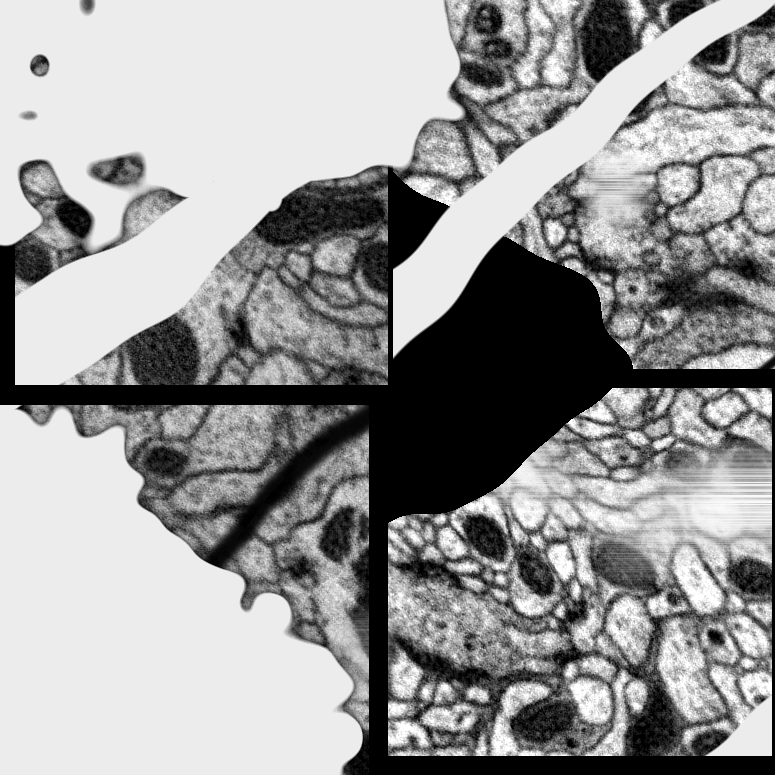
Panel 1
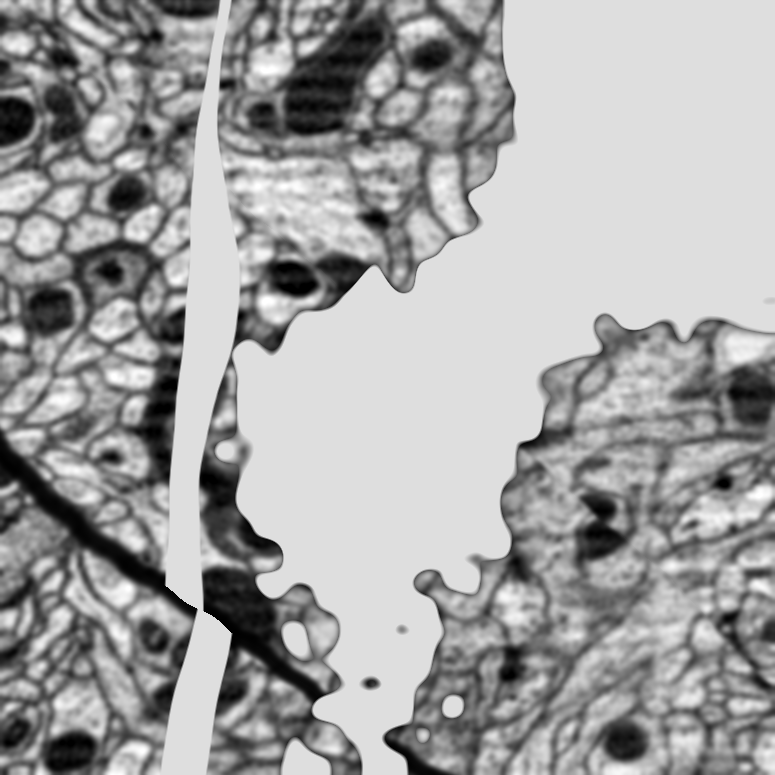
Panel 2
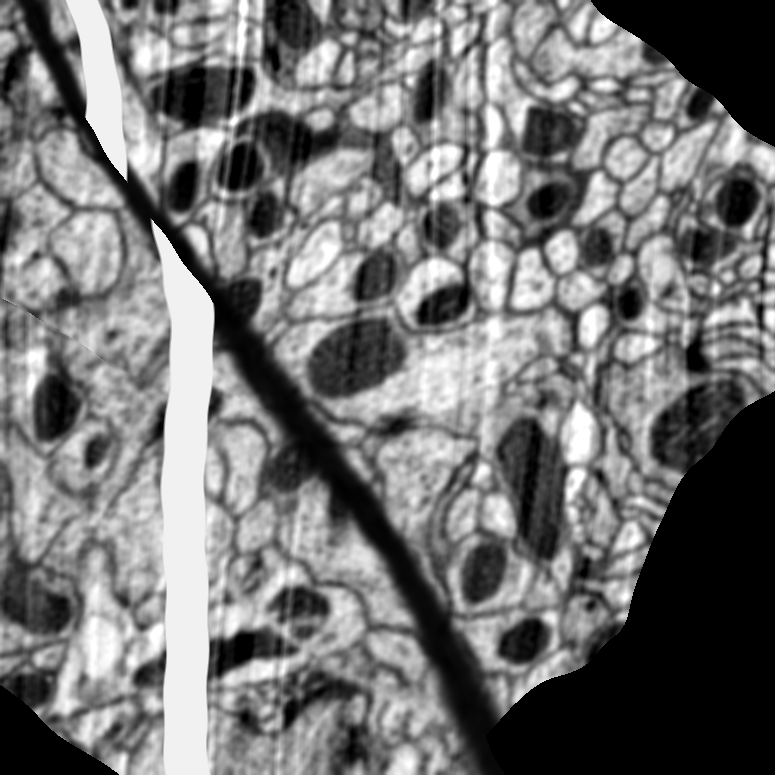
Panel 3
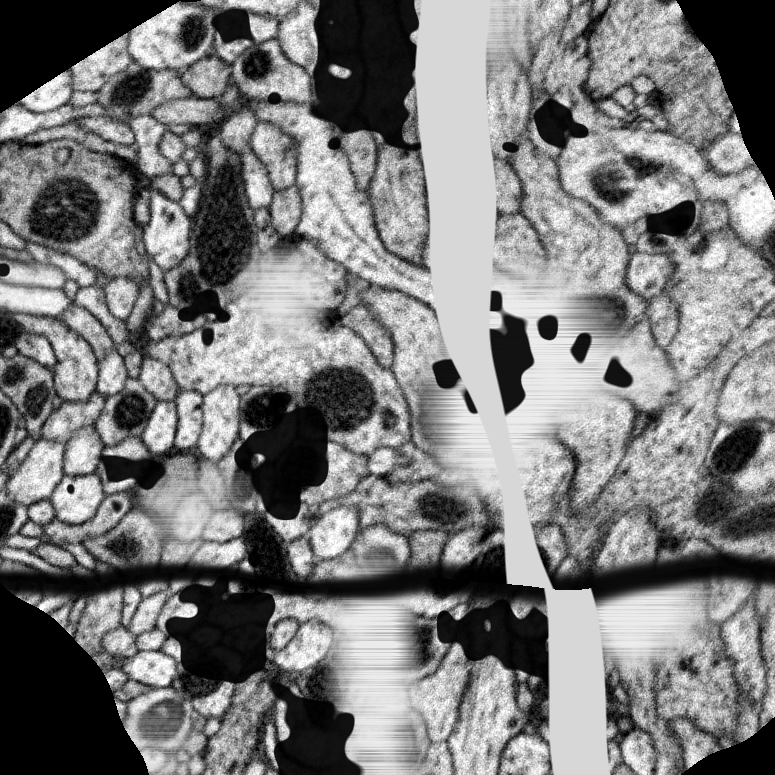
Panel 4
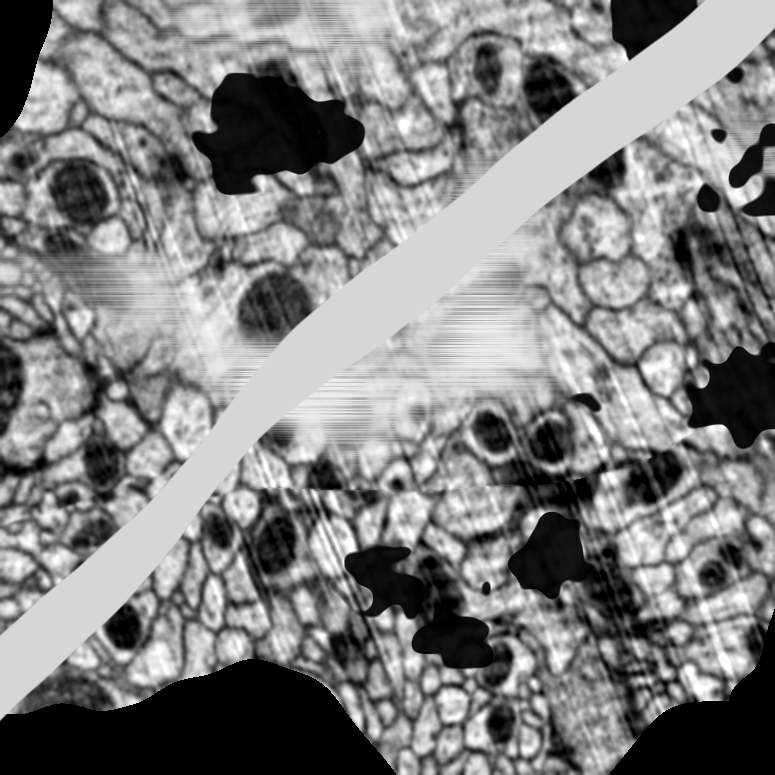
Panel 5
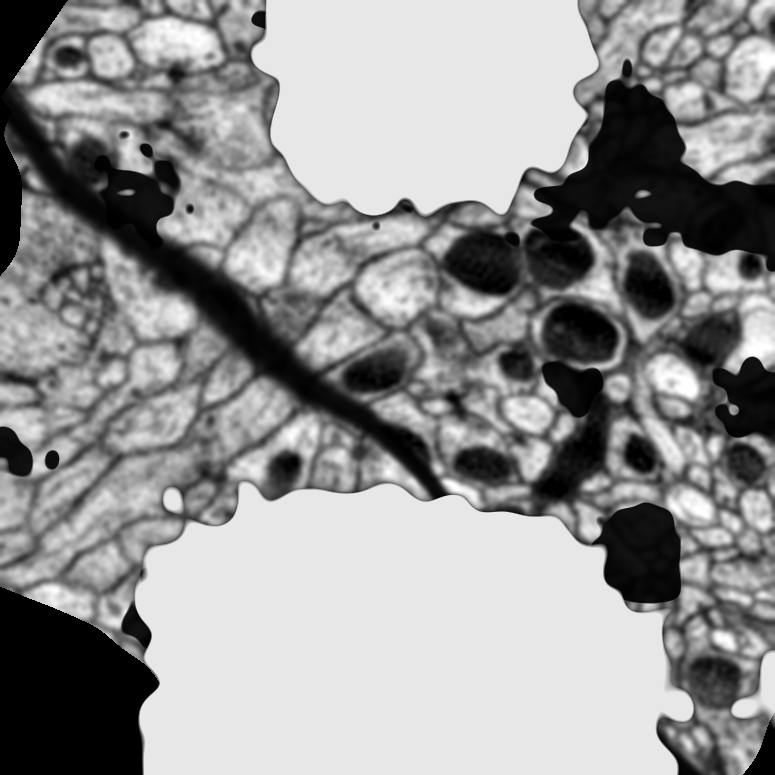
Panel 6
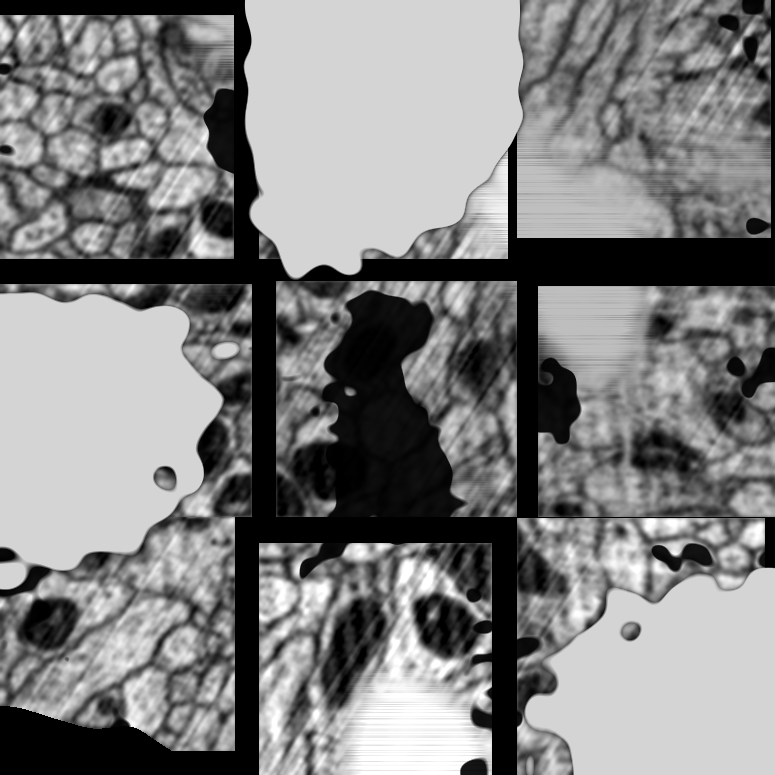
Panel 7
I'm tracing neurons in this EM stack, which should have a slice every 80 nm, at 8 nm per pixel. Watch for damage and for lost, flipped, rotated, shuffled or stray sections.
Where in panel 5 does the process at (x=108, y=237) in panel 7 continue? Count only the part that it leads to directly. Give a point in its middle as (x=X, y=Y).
(x=333, y=544)

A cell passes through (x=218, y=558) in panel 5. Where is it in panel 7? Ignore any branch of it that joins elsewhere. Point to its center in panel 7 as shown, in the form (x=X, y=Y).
(x=106, y=116)

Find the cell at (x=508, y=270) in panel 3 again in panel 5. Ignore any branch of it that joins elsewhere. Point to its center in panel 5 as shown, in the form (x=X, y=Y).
(x=263, y=471)

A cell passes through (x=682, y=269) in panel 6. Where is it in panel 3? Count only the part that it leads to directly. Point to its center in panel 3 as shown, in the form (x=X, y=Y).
(x=187, y=36)

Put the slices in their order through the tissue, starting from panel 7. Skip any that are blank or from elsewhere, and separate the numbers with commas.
7, 6, 4, 2, 3, 1, 5

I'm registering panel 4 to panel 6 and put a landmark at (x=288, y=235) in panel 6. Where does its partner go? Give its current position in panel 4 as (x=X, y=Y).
(x=646, y=405)

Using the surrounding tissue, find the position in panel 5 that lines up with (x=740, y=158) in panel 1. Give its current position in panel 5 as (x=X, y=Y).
(x=602, y=339)

